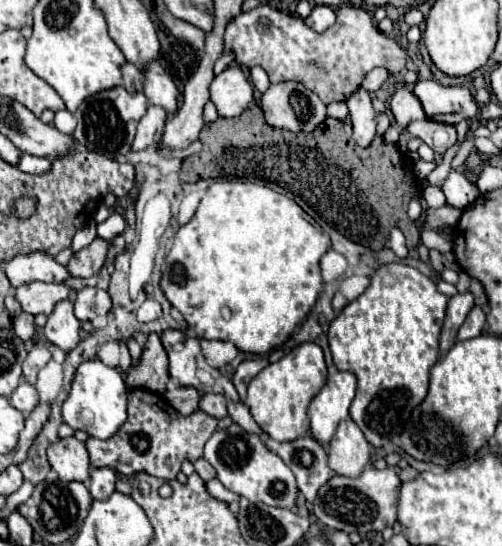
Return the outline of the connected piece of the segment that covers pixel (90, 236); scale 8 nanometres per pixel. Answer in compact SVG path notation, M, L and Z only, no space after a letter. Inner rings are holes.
M89 221L83 229L79 229L79 231L75 233L75 237L73 237L73 245L71 245L73 253L77 253L77 251L85 249L87 245L91 245L93 239L95 239L95 223Z

